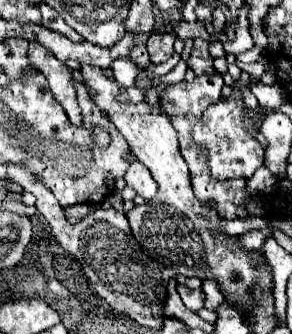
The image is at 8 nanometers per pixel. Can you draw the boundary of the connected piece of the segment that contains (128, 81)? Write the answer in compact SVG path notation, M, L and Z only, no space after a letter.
M128 58L114 60L110 68L114 70L114 78L116 78L116 82L120 82L120 84L122 84L122 86L126 86L126 88L134 86L134 84L136 84L136 80L138 80L138 78L142 78L142 74L146 72L146 68L138 68L138 66L136 66L136 64L132 64Z

